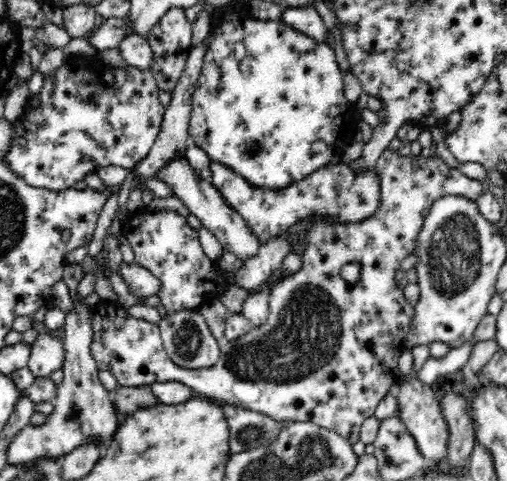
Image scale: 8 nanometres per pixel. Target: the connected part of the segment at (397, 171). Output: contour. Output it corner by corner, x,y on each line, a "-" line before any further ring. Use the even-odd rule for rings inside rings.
386,149
378,158
373,172
379,182
380,195
380,206
374,216
348,224
310,225
306,234
307,250
301,257
302,267
294,273
285,274
270,287
270,310
266,322
253,326
240,338
222,340
220,356
212,366
199,369
178,366
164,349
158,325
132,317
116,303
103,301
96,306
97,314
91,322
94,336
90,342
90,355
99,370
110,371
119,386
181,382
200,395
260,411
274,419
312,422
356,444
366,418
373,416
376,406
398,386
398,359
406,348
405,339
412,328
415,310
396,282
396,273
402,267
402,261
415,252
415,243
425,218
438,198
453,194
476,201
484,191
484,180
464,175
460,168
451,167
440,156
426,159
410,153
400,157
397,152
-
346,264
358,265
360,269
356,286
348,286
342,277
342,268

